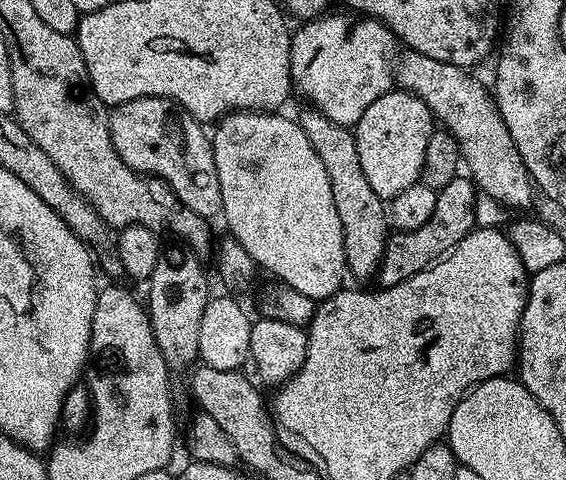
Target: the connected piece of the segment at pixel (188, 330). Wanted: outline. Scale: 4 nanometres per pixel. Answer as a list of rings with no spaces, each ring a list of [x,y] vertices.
[[[188,247],[180,248],[173,249],[170,253],[169,250],[162,252],[159,263],[155,263],[155,271],[147,282],[149,326],[153,328],[155,343],[170,370],[188,370],[198,360],[199,323],[203,323],[203,311],[211,299],[209,281],[201,266],[202,258]]]

